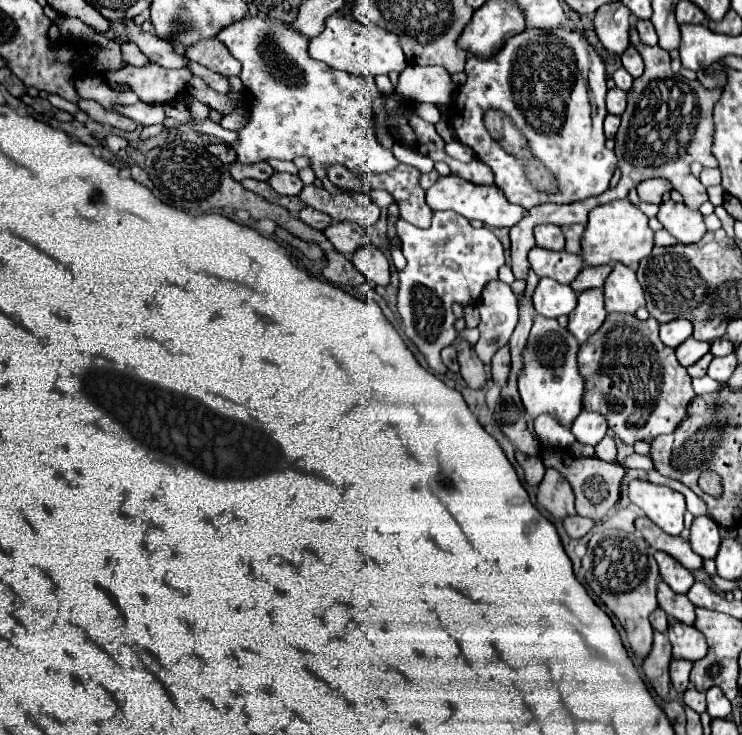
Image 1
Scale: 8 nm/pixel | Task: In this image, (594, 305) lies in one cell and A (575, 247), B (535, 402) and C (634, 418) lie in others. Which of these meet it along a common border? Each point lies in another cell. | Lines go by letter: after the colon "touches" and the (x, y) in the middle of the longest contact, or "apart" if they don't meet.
A: apart
B: touches (573, 335)
C: touches (597, 330)

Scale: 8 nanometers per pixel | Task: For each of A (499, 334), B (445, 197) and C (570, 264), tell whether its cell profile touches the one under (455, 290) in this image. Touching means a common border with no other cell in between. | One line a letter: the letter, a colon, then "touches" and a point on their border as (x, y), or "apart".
A: touches (483, 288)
B: touches (453, 211)
C: apart

